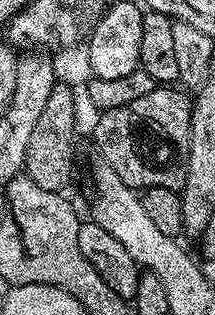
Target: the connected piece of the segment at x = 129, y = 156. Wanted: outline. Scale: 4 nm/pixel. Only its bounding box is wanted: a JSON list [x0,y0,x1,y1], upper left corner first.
[95,87,192,191]

